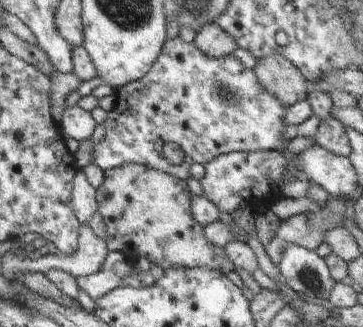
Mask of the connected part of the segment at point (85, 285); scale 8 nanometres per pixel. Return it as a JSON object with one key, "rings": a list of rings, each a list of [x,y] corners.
{"rings":[[[111,251],[107,253],[99,272],[75,278],[79,288],[96,301],[121,286],[120,280],[132,274],[133,265],[124,254]]]}

